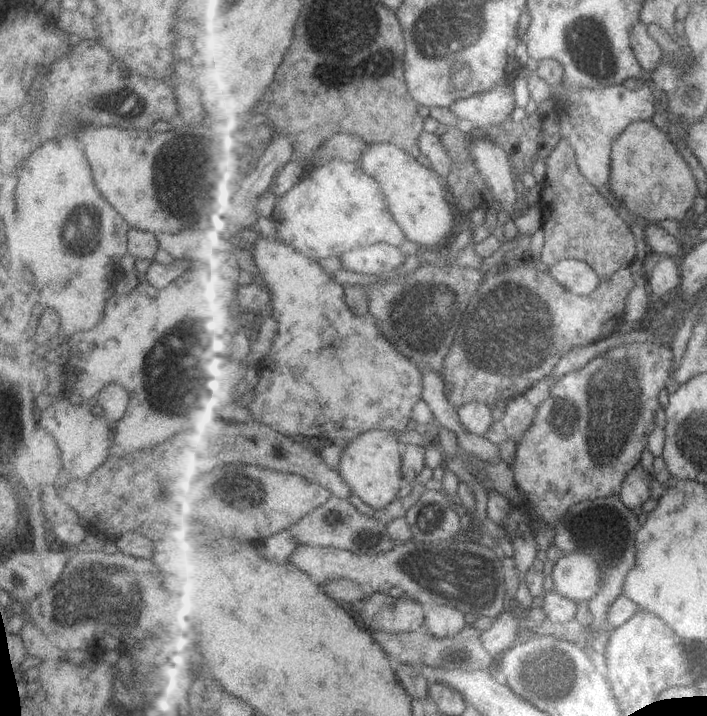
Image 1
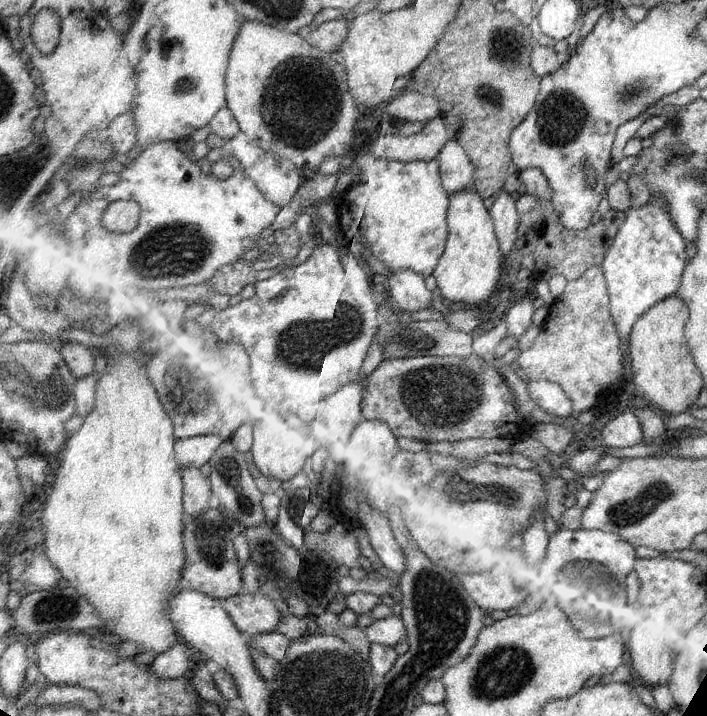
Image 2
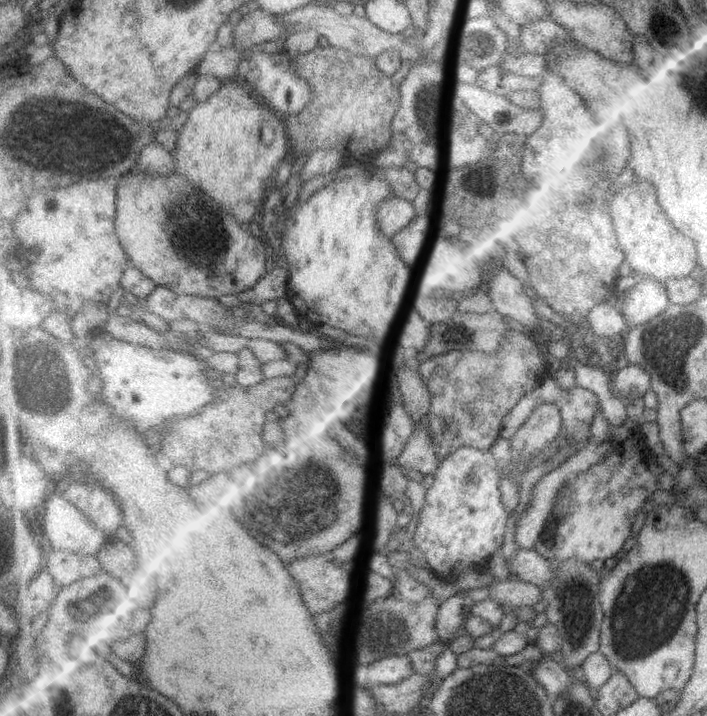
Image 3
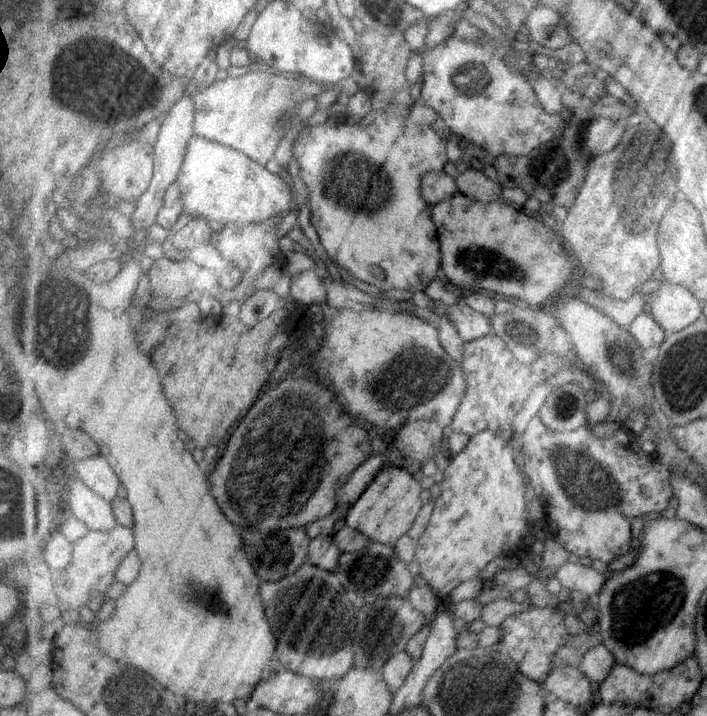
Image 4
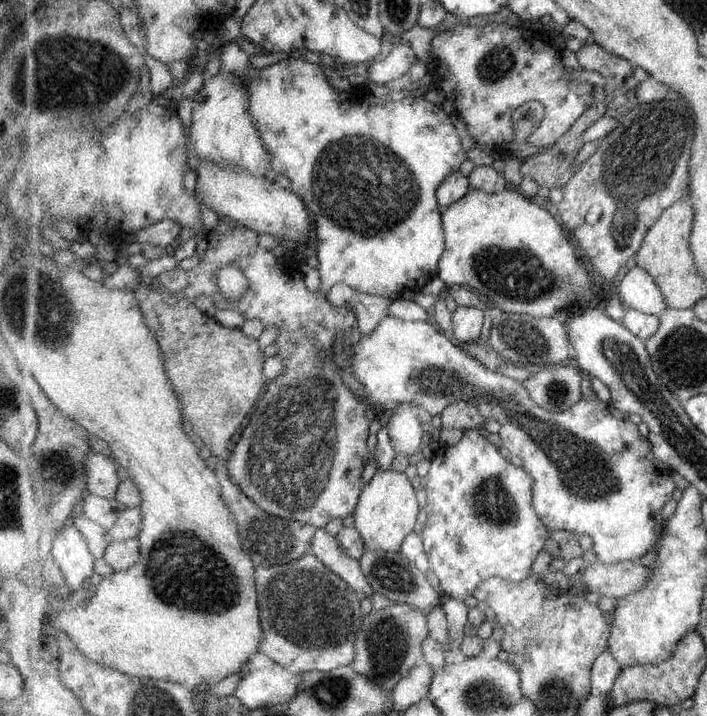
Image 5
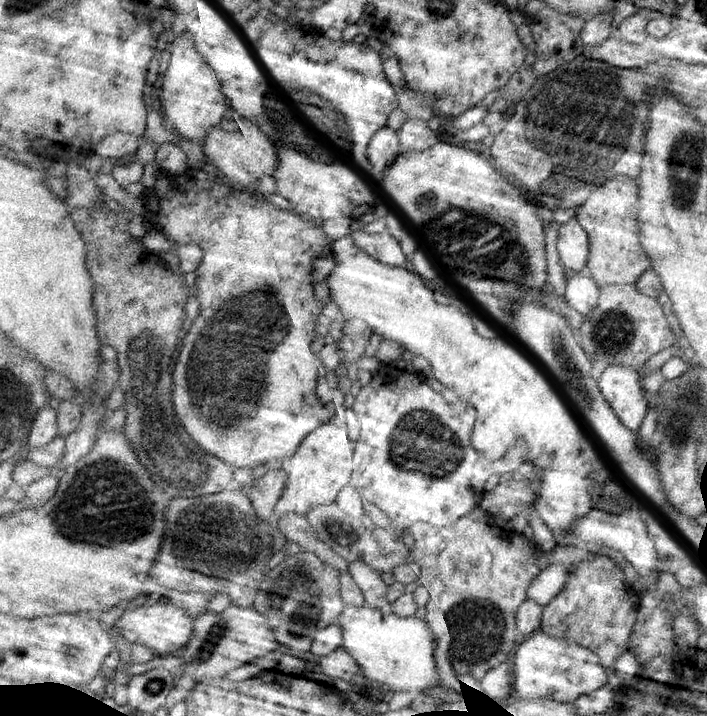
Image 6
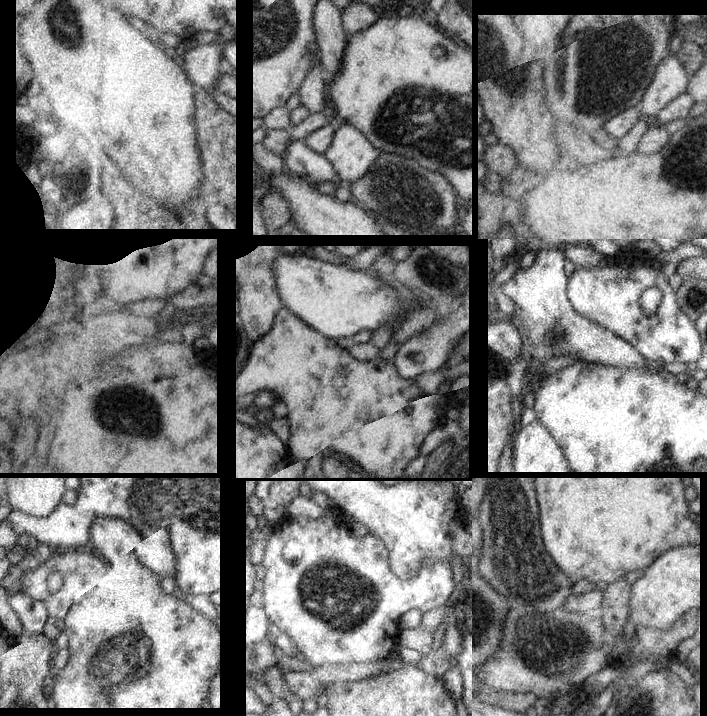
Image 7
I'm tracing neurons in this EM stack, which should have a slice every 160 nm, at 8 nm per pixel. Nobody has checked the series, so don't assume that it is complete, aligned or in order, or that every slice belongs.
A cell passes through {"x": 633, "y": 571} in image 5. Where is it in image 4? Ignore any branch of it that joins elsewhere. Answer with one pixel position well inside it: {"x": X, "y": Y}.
{"x": 574, "y": 577}

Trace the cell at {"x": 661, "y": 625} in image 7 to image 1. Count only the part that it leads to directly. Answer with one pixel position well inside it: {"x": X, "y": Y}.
{"x": 373, "y": 464}

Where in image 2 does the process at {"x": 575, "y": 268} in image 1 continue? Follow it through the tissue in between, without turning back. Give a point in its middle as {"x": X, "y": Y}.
{"x": 549, "y": 396}

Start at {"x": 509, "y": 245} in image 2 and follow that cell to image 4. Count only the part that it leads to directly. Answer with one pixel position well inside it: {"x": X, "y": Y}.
{"x": 474, "y": 184}

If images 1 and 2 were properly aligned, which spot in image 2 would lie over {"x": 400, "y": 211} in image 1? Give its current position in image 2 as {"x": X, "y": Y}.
{"x": 440, "y": 241}

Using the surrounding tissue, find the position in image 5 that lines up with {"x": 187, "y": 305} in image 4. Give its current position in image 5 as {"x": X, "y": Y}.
{"x": 192, "y": 312}

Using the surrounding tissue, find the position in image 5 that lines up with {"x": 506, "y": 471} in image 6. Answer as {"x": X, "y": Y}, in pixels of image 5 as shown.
{"x": 577, "y": 531}

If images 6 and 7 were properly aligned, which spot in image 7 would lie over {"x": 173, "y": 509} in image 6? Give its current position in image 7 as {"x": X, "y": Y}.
{"x": 535, "y": 619}

